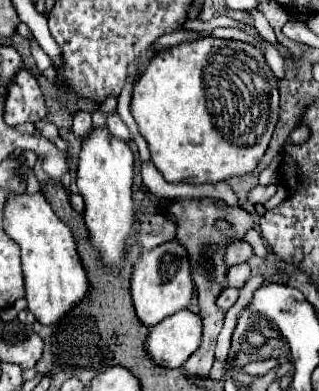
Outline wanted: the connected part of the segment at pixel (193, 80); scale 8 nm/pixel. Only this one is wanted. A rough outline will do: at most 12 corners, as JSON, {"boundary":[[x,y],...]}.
{"boundary":[[246,42],[166,48],[132,116],[168,182],[254,172],[276,76]]}

